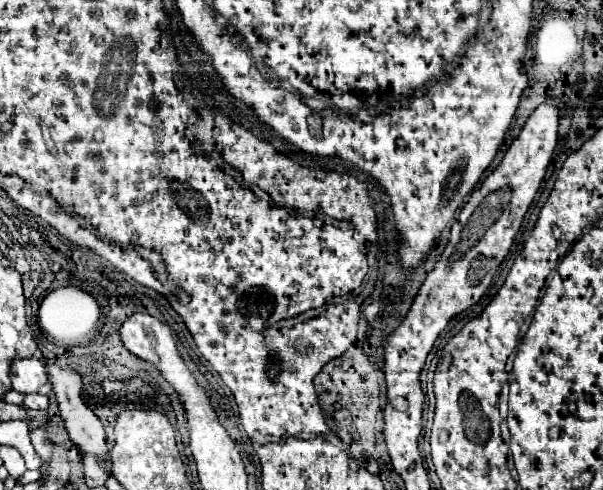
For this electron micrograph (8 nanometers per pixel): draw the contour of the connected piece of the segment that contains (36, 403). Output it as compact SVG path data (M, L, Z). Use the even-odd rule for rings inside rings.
M26 394L24 396L24 406L32 410L48 410L48 396L42 394Z

